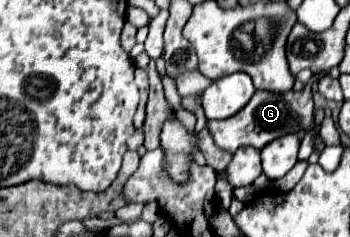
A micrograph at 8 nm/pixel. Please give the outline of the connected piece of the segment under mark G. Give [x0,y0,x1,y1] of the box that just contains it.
[207,85,315,153]

